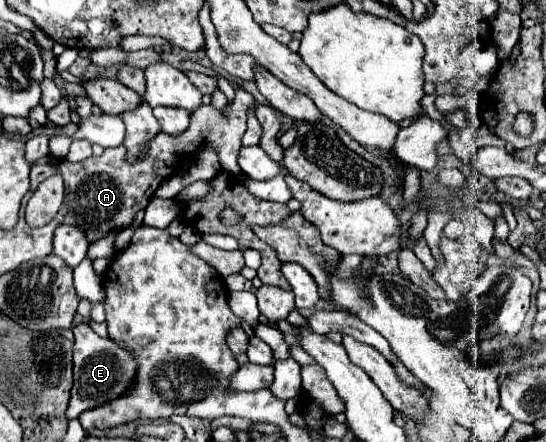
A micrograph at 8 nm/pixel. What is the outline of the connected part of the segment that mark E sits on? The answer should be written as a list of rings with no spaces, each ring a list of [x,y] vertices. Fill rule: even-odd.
[[[78,324],[74,328],[74,348],[72,348],[72,362],[74,362],[74,386],[70,390],[70,402],[66,408],[66,418],[74,420],[78,418],[84,410],[92,410],[98,408],[102,404],[108,404],[120,396],[124,396],[134,380],[136,380],[136,370],[138,364],[134,360],[134,356],[118,346],[114,340],[110,338],[100,338],[90,324]]]

